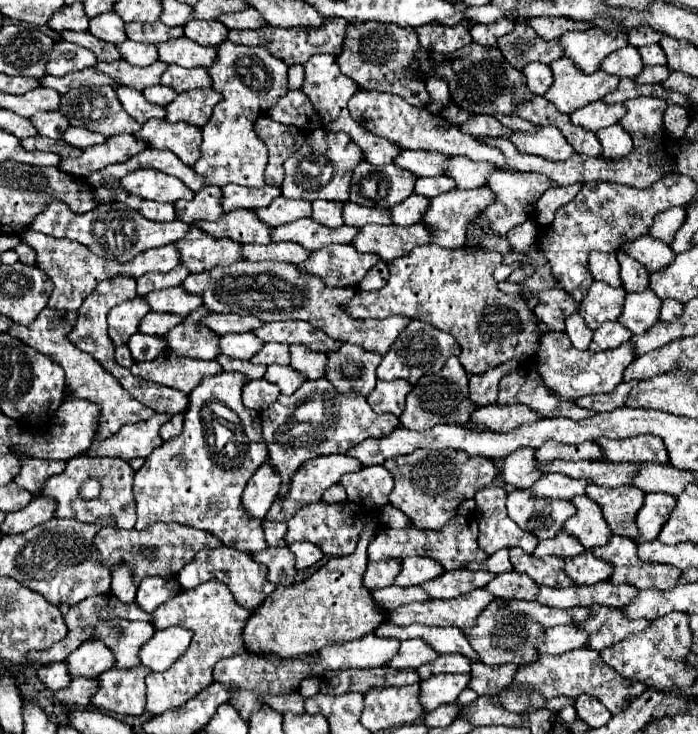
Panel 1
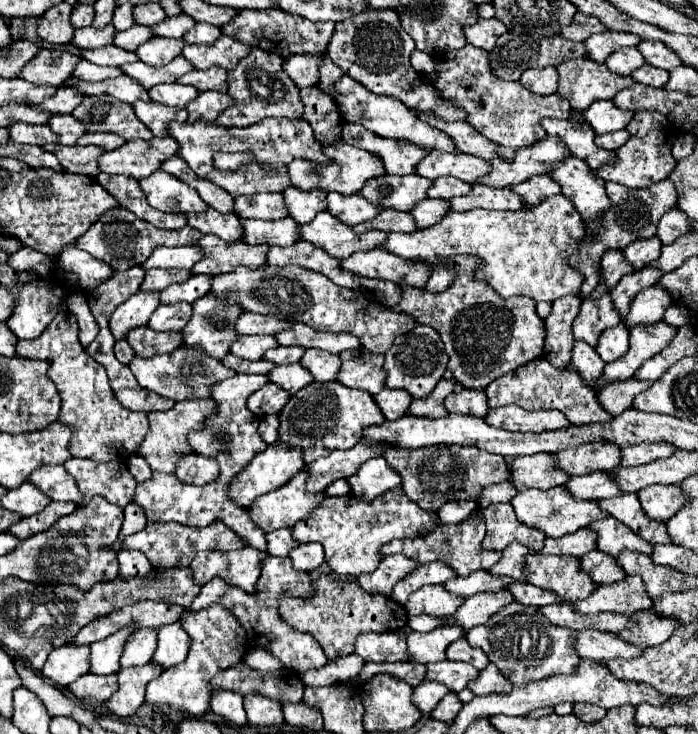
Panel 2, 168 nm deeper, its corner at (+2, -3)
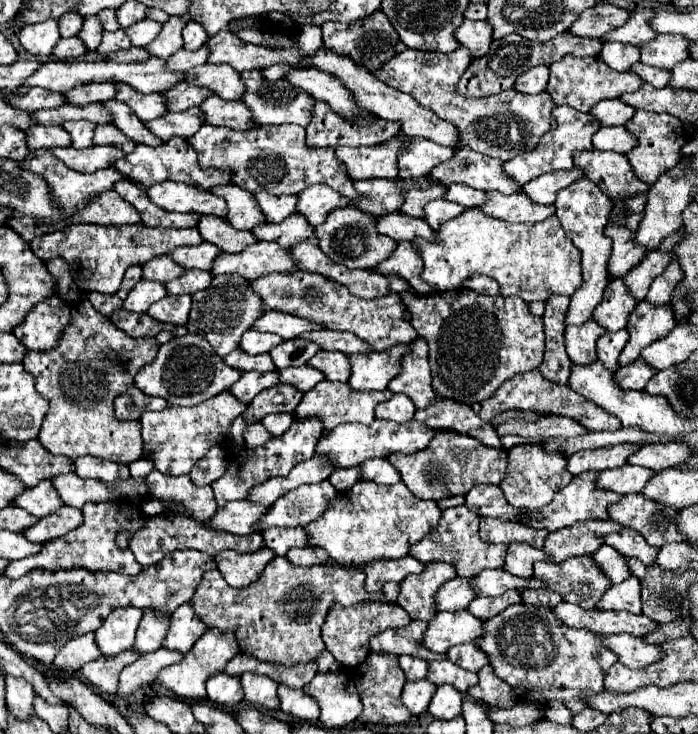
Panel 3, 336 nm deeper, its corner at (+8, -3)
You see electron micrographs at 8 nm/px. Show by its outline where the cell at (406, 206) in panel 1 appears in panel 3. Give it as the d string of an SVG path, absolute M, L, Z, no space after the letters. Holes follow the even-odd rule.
M441 198L441 200L429 202L429 204L425 206L425 220L427 220L427 224L437 232L447 220L457 218L457 216L461 216L463 212L465 212L463 206L453 204L453 202Z

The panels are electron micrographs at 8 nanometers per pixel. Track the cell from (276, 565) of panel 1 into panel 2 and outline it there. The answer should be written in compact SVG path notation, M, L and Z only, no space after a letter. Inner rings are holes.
M267 556L261 566L263 566L263 570L261 570L261 576L259 576L257 586L255 586L257 594L247 594L240 588L229 586L223 579L215 577L205 586L202 586L199 596L191 604L191 608L201 610L201 608L207 608L207 604L223 604L225 608L229 608L237 616L241 626L247 630L249 642L253 646L269 650L273 656L277 656L283 662L285 668L295 670L295 672L307 672L307 670L323 668L329 660L323 654L321 646L313 640L313 636L297 632L293 628L287 628L287 624L279 620L279 612L277 612L279 596L303 596L305 598L305 596L313 594L309 574L307 572L295 572L289 558Z

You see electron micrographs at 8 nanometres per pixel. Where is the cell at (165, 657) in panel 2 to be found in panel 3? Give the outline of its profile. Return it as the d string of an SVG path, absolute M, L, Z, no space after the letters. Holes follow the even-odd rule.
M187 602L173 612L171 626L169 626L169 632L165 636L163 646L169 650L179 650L185 654L199 640L199 636L207 630L209 630L209 626L203 624L203 620L195 614L191 602Z

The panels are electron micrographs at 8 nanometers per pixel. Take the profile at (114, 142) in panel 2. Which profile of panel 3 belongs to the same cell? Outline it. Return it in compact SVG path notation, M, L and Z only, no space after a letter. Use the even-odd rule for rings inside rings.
M115 124L97 126L95 144L111 144L111 146L121 148L125 154L129 154L137 146L131 138L127 138L123 132L119 132L119 128L115 128Z

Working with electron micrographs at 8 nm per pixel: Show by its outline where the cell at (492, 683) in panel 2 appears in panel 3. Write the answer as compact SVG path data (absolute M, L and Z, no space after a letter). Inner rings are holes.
M489 664L481 668L479 684L469 688L467 694L473 696L475 700L481 700L481 702L485 702L489 706L497 706L497 708L513 708L517 704L517 696L513 692L513 688L507 682L503 682L501 678L497 678Z

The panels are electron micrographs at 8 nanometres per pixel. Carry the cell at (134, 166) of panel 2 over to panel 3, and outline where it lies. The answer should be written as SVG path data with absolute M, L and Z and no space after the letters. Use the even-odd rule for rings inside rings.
M171 138L169 142L165 142L163 146L157 146L157 148L137 144L137 148L131 154L127 154L123 160L117 160L113 166L119 172L123 172L127 178L131 178L133 182L147 186L147 188L153 184L165 182L165 180L183 182L183 184L199 188L199 190L211 190L215 186L231 184L231 172L217 170L217 168L201 168L197 162L197 152L185 138Z

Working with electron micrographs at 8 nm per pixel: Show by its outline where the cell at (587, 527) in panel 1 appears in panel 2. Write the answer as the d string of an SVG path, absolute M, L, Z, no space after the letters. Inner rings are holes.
M601 518L601 520L593 520L587 530L597 534L597 550L609 554L609 556L617 556L623 548L635 550L635 552L643 552L649 554L651 552L651 544L641 540L633 530L625 528L625 524L621 524L619 520L609 518Z

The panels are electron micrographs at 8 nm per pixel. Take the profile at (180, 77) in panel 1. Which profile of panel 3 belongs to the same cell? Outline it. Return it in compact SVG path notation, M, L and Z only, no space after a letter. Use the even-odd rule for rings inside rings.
M203 64L187 72L187 82L213 90L223 100L241 100L245 94L245 82L229 64Z

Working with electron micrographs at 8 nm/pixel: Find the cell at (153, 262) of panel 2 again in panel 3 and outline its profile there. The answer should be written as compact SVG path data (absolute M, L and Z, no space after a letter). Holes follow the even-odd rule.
M203 242L195 248L175 248L175 252L171 252L171 258L175 262L179 262L179 266L183 268L197 268L197 270L211 270L213 260L223 254L223 250L215 244Z

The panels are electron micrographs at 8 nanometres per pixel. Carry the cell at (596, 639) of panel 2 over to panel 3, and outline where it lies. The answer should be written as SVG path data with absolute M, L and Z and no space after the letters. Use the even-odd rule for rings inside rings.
M615 634L605 636L607 648L619 656L619 662L627 668L647 668L649 664L655 664L663 656L661 646L647 644L643 638L627 636L627 634Z

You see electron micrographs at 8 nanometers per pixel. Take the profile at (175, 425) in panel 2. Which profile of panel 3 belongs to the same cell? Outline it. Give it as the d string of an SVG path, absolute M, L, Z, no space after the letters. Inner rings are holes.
M221 392L199 406L167 406L163 412L145 412L141 416L145 442L143 456L149 458L161 474L189 474L195 462L203 458L211 446L227 440L231 422L243 414L245 408L247 404L239 402L231 392Z

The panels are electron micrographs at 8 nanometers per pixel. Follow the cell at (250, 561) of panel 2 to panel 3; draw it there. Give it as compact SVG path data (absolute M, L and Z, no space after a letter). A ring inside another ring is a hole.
M261 548L253 554L237 554L237 552L221 552L215 556L219 572L225 582L233 588L243 588L255 580L259 580L265 566L275 558L269 548Z

